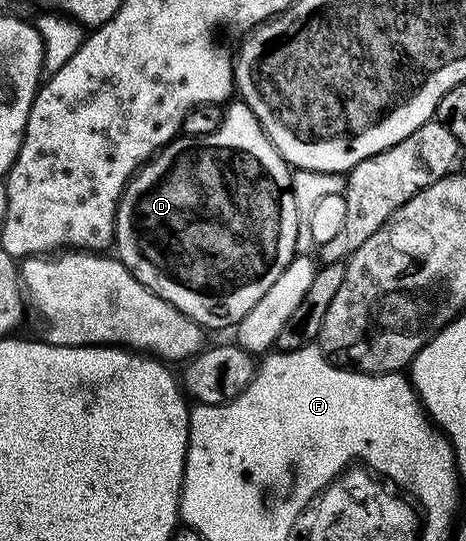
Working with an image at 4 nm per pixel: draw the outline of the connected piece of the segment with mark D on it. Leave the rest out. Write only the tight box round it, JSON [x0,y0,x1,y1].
[114,98,302,330]

